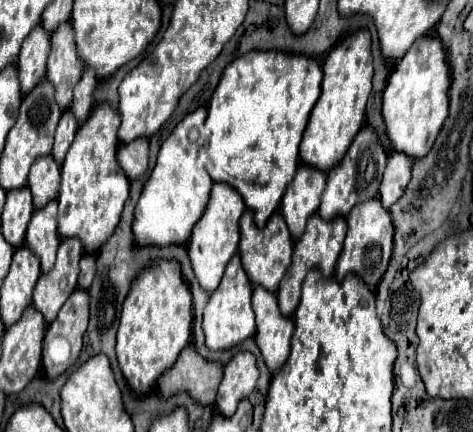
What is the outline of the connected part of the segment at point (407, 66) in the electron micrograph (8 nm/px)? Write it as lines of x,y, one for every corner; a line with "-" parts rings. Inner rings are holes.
419,37
419,41
415,41
415,45
411,45
411,49
397,63
383,91
381,115
385,121
385,133
395,151
407,153
411,159
421,159
431,151
439,129
447,119
449,85
451,77
447,69
447,57
439,37

